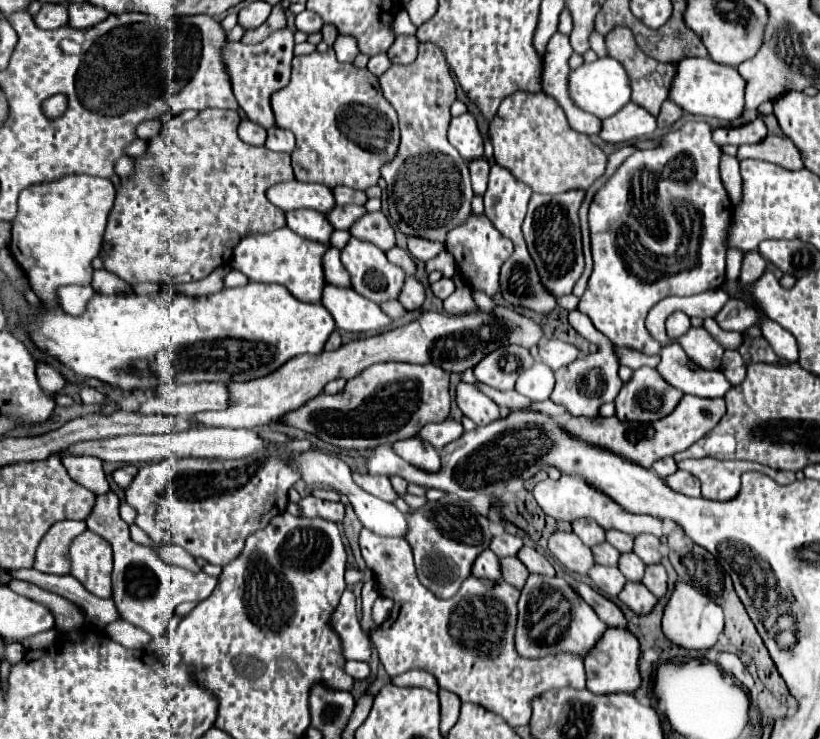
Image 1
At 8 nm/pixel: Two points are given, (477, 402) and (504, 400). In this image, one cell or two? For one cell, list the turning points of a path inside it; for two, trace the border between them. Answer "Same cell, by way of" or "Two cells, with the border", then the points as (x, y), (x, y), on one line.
Two cells, with the border (473, 384), (480, 392), (483, 392), (488, 398), (496, 402), (503, 412)

